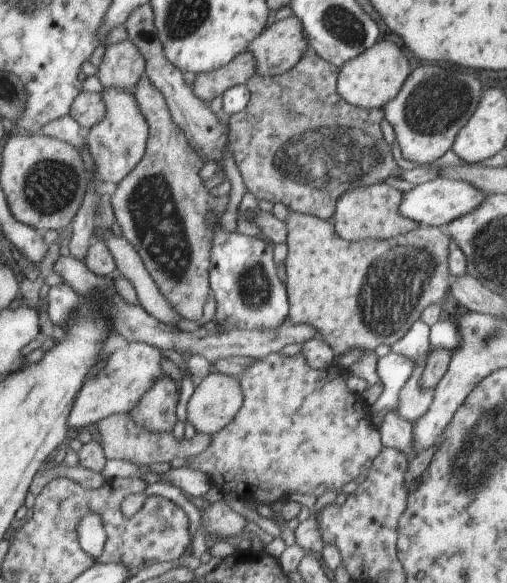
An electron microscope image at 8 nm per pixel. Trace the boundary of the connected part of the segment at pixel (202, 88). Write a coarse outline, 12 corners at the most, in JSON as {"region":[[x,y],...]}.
{"region":[[246,50],[221,69],[199,73],[192,90],[211,102],[256,73]]}

